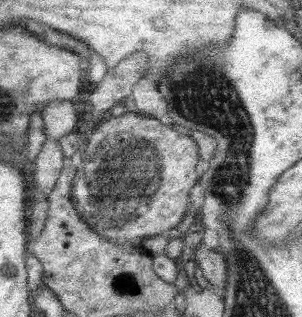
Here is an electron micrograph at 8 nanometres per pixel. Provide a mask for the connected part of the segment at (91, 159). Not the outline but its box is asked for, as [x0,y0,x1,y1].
[74,112,203,245]

